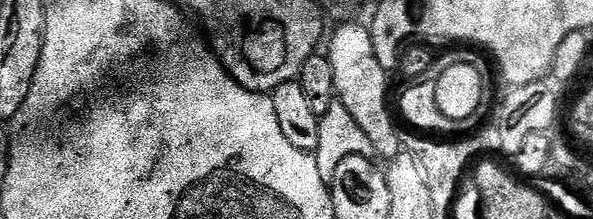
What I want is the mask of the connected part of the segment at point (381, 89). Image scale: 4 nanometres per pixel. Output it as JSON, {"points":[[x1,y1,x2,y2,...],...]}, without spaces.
{"points":[[349,22,334,27,329,57,333,64,333,84,337,100,349,108,349,116,357,120,357,128,369,136,376,155,383,160,396,158,404,149,405,142,399,139,399,130,391,119,391,110,387,107,387,80,389,74,381,68,381,60,373,50,373,40,366,25]]}

